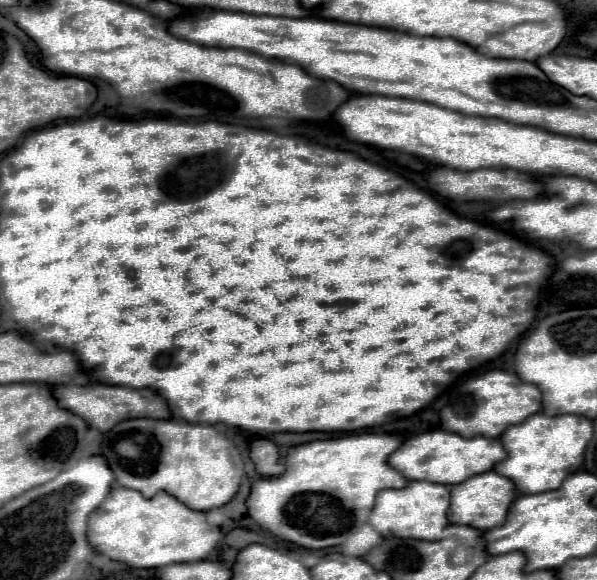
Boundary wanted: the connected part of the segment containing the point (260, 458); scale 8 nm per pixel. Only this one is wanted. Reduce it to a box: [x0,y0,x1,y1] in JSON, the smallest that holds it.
[251,438,285,476]

